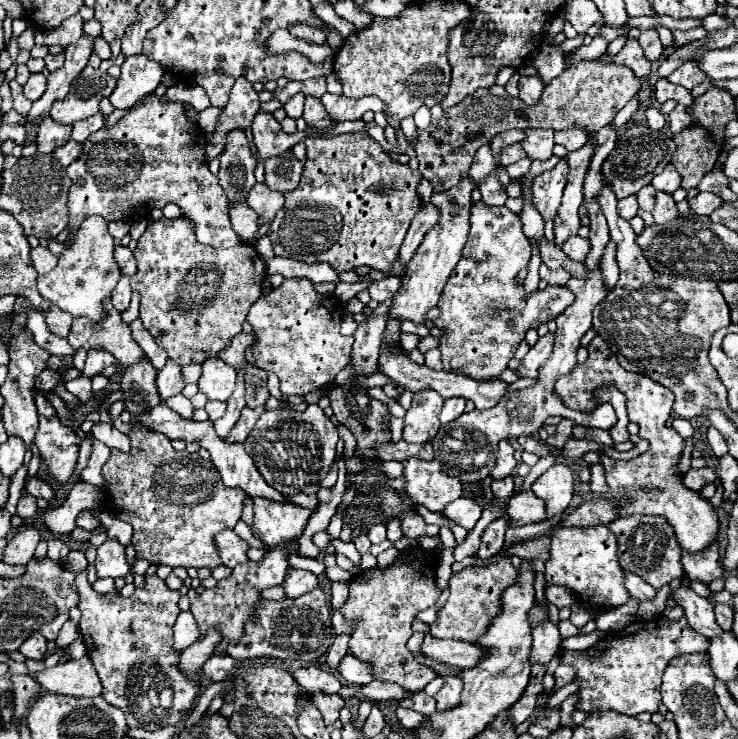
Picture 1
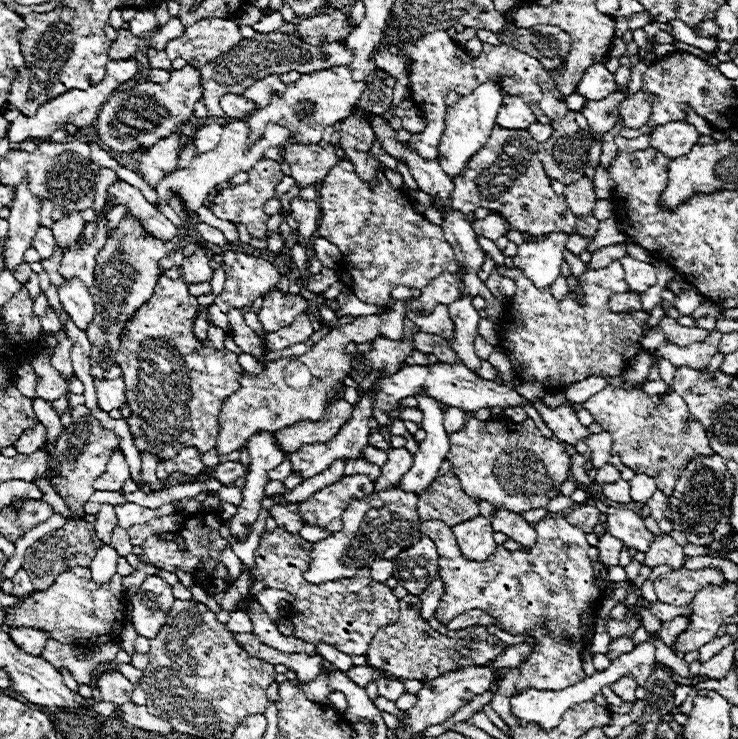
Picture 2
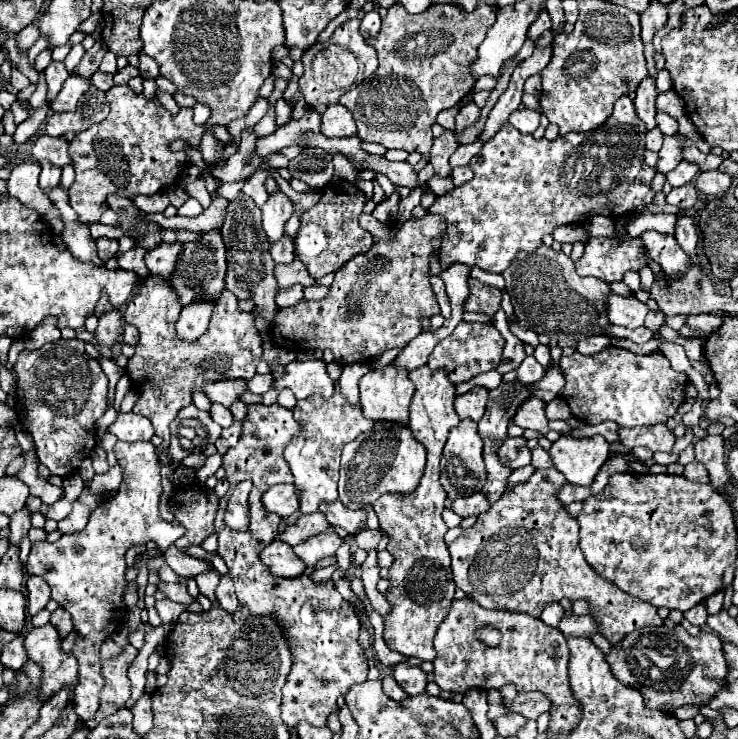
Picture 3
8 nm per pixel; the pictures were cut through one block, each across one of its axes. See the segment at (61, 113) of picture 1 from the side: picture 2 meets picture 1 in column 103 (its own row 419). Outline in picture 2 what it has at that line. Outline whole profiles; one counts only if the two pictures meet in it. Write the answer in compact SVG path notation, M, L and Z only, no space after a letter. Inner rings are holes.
M84 404L76 406L72 410L72 424L66 428L66 436L62 436L62 440L57 442L51 455L51 460L56 463L60 473L57 475L52 470L50 482L54 486L54 490L62 496L62 500L76 514L84 514L82 504L86 500L90 500L90 496L96 492L92 488L92 484L98 476L104 474L104 468L106 468L106 464L108 464L108 460L116 448L118 448L118 436L112 430L102 428L100 420L92 418L90 410Z

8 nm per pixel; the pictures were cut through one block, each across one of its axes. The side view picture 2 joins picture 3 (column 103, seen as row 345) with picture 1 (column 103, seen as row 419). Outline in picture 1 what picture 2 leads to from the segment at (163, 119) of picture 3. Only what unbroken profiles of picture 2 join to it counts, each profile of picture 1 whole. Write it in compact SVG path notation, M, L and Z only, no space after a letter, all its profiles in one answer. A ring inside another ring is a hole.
M150 94L144 104L138 104L130 114L120 118L114 126L102 128L88 136L88 140L82 144L82 154L68 166L68 178L72 180L72 186L68 190L68 240L64 246L72 244L72 238L86 216L98 214L106 222L112 220L134 220L138 216L144 216L154 208L164 208L166 204L174 202L182 208L184 216L190 218L196 226L196 236L202 244L214 246L214 248L230 248L240 244L242 240L232 230L230 218L228 218L228 202L226 192L218 184L218 176L214 176L208 168L206 160L206 140L200 140L200 132L196 124L186 116L180 102L170 102L168 98L158 98Z

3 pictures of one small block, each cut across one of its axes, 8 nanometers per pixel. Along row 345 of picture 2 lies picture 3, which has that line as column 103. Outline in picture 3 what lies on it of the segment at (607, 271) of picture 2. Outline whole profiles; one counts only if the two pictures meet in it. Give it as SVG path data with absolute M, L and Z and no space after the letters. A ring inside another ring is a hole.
M122 442L116 450L118 460L124 468L124 480L116 492L116 496L104 500L98 504L98 508L90 514L90 520L82 532L74 534L64 534L58 542L38 542L32 544L26 572L42 576L48 586L52 588L52 598L72 614L74 628L78 630L78 640L72 648L76 660L78 660L78 686L74 688L74 712L80 716L82 722L92 720L100 708L100 692L106 686L106 680L102 676L102 664L100 664L100 644L110 638L122 624L124 624L124 614L126 614L126 604L122 602L128 580L126 580L126 552L132 546L144 546L148 540L154 540L156 546L164 552L172 542L176 542L180 536L184 536L184 526L178 524L174 526L172 522L166 522L160 516L160 496L162 496L162 486L160 486L160 468L158 468L158 456L154 454L154 446L150 442L136 442L128 444Z

